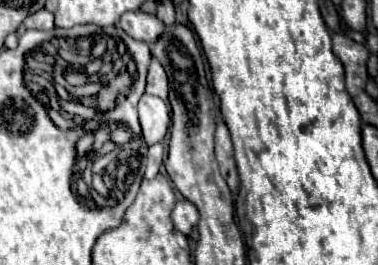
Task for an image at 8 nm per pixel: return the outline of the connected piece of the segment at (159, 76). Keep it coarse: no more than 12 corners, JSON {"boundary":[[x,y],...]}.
{"boundary":[[152,58],[146,94],[168,100],[168,78]]}

